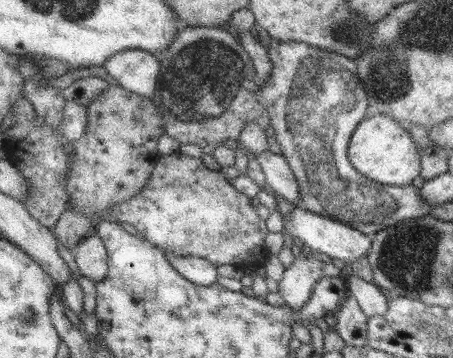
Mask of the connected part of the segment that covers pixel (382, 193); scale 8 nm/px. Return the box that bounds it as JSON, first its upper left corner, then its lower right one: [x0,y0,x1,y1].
[256,38,431,236]

